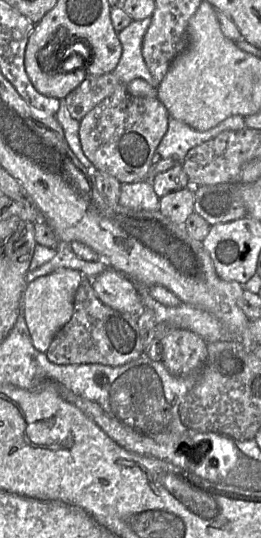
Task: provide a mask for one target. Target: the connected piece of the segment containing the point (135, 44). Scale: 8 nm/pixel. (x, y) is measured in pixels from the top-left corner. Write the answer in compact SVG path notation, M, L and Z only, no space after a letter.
M151 18L139 21L133 20L125 29L118 33L122 45L122 55L112 74L121 83L127 85L130 81L141 78L156 89L160 84L154 81L142 56L142 42L150 23Z

